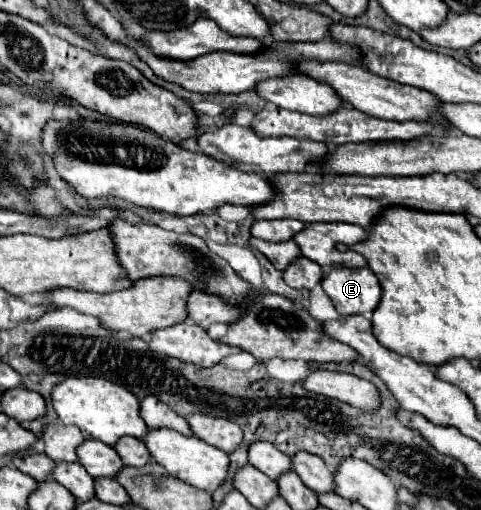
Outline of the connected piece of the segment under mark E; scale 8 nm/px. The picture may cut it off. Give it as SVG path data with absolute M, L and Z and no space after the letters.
M330 269L322 279L322 289L340 315L372 313L382 297L378 277L368 269Z

